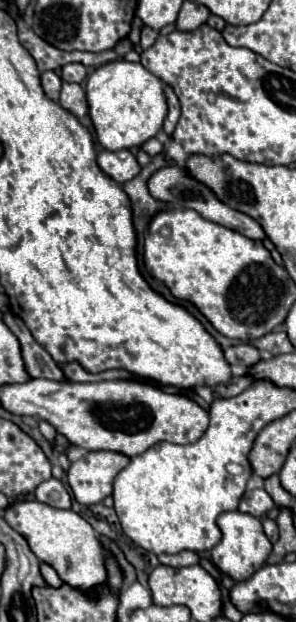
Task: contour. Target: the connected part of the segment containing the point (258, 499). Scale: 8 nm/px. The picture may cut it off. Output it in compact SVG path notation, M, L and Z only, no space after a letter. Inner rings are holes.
M252 489L252 491L246 491L244 497L240 499L238 511L248 513L252 517L264 517L272 507L274 507L274 501L264 489Z

